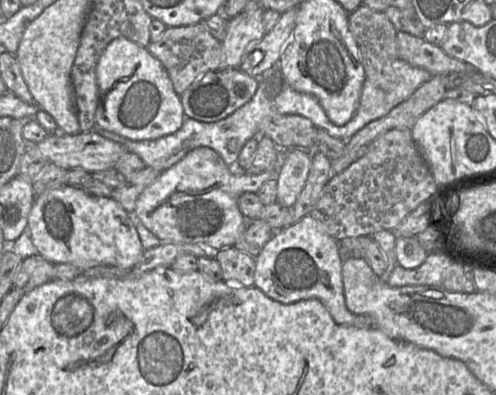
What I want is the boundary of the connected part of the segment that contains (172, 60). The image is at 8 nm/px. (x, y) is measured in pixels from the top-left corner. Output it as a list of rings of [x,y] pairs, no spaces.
[[[203,22],[167,27],[160,38],[151,42],[147,49],[162,63],[173,83],[174,90],[179,95],[200,75],[221,69],[222,44],[209,32]]]

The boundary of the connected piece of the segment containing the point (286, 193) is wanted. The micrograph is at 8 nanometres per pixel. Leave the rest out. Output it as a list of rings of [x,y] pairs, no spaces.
[[[282,149],[282,150],[287,150],[287,153],[284,164],[276,179],[277,181],[276,203],[284,207],[290,207],[296,202],[299,194],[301,193],[306,183],[311,167],[311,156],[306,150],[303,149]]]

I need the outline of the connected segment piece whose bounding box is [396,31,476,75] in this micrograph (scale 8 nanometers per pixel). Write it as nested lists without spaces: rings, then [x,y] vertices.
[[[397,31],[396,39],[399,58],[432,75],[476,71],[470,64],[447,55],[439,45],[429,43],[423,36]]]

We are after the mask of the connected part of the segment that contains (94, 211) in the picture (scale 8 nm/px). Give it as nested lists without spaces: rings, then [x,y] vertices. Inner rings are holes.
[[[70,185],[46,190],[35,198],[28,216],[28,232],[40,256],[54,264],[67,263],[78,268],[111,265],[131,269],[145,251],[129,213],[116,200],[92,196],[80,187]]]

